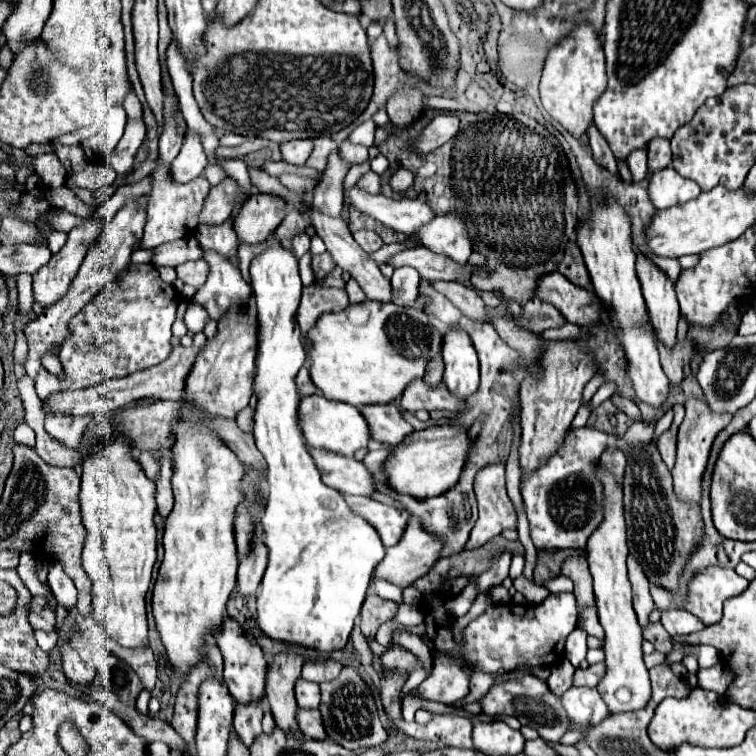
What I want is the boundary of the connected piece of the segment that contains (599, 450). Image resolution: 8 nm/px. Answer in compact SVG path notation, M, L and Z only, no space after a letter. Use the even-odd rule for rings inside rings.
M657 420L635 422L623 436L605 434L587 426L567 428L559 452L555 452L543 466L523 472L521 498L531 522L531 538L537 548L585 548L587 538L603 520L603 486L595 480L593 460L597 460L609 446L619 446L625 452L629 446L647 444L655 434L655 422Z

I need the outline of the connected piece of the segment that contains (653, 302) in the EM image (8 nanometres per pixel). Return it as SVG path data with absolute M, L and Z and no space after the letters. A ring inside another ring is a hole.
M637 252L637 278L641 282L643 298L647 302L647 312L653 328L665 346L675 344L677 320L679 320L679 304L675 296L675 284L669 276L657 268L645 254Z

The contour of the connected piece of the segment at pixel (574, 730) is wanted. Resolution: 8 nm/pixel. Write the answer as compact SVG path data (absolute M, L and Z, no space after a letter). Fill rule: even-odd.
M571 686L563 696L563 708L567 710L567 716L571 720L571 730L559 740L561 744L575 744L583 738L587 724L597 724L605 716L609 716L609 710L605 702L601 700L597 688L587 686Z

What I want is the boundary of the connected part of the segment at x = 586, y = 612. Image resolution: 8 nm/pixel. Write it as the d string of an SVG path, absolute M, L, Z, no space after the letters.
M587 606L583 608L583 614L581 614L581 630L585 630L589 636L595 636L599 640L603 640L603 628L599 624L599 618L597 618L597 610L593 606Z

